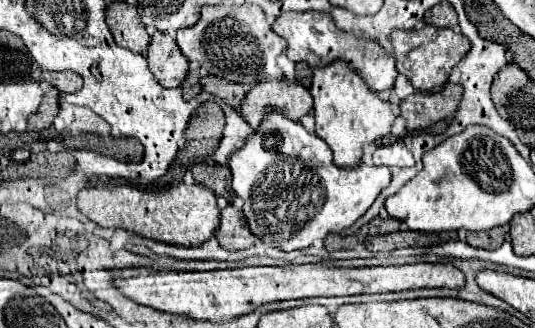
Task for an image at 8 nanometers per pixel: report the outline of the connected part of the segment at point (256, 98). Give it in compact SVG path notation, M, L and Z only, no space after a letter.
M267 80L257 82L241 102L241 118L251 124L253 130L259 128L261 116L265 112L277 110L285 116L299 120L303 114L311 112L313 98L311 92L295 80Z

